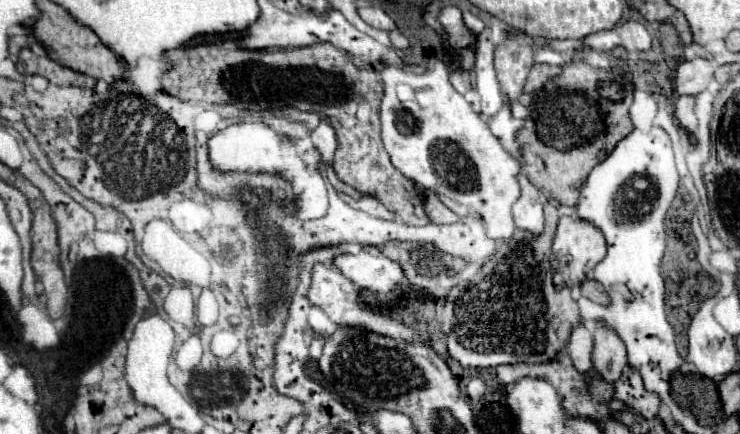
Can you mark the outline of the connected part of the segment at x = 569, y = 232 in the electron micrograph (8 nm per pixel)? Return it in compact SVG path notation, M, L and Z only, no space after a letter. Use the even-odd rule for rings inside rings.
M562 217L558 221L558 231L552 243L552 255L550 255L550 265L552 273L556 273L556 285L568 285L568 287L580 287L588 273L604 259L606 255L606 243L602 233L576 217Z

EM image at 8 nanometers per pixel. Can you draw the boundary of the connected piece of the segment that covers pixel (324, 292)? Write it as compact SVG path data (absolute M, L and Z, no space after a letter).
M316 263L312 267L312 285L308 289L308 301L314 307L322 309L332 319L332 323L336 323L336 325L348 325L348 327L354 327L354 329L372 331L372 333L380 333L380 335L394 337L394 339L406 339L406 341L418 339L416 331L412 331L410 327L398 323L398 321L392 321L386 315L378 315L372 309L368 309L366 305L362 305L358 301L358 287L334 267L326 267L322 263Z

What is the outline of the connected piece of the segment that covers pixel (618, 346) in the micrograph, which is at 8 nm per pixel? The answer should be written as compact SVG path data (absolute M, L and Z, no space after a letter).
M598 323L592 349L592 369L604 377L604 381L618 381L626 367L626 347L622 339Z

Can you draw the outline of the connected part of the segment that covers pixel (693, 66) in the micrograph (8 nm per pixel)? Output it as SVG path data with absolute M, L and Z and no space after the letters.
M694 57L694 59L686 59L678 65L676 69L676 77L674 77L674 89L676 95L698 95L702 93L708 83L714 77L714 63Z

